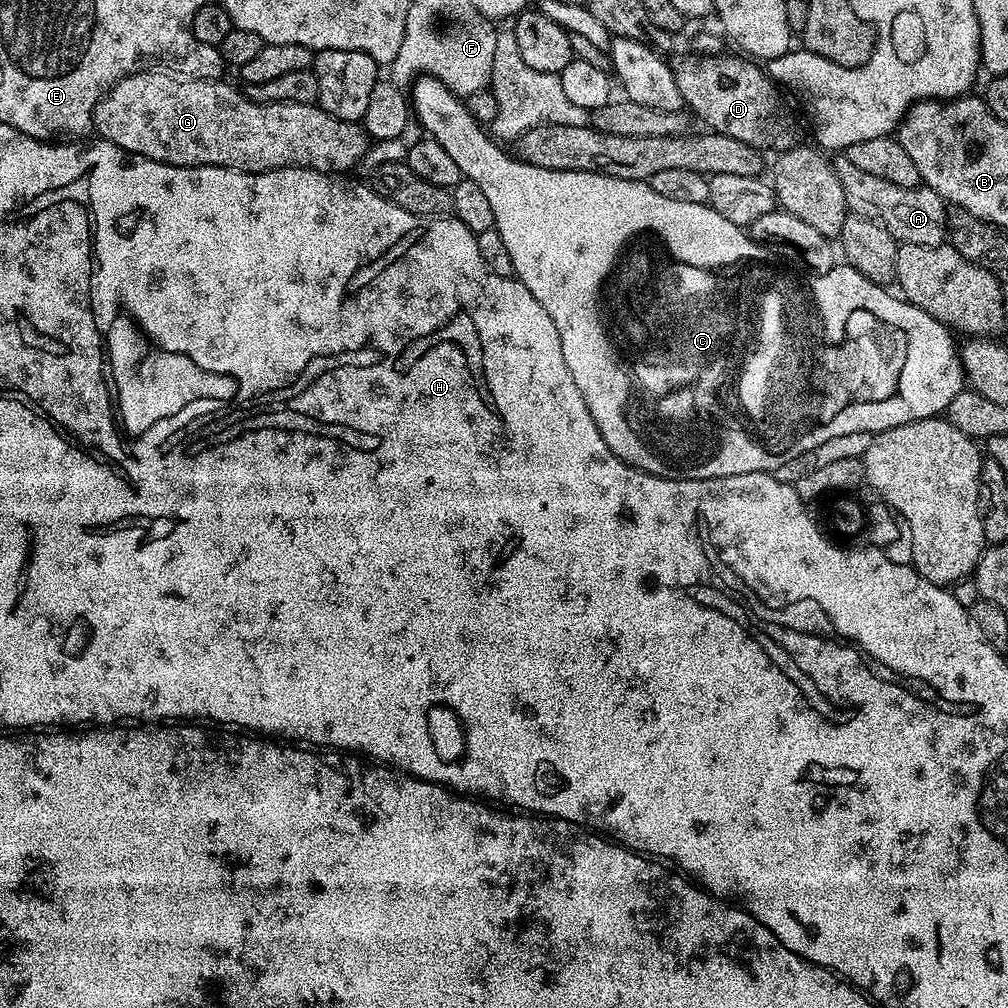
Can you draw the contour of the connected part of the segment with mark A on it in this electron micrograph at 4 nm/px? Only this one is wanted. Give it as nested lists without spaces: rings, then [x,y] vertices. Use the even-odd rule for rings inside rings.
[[[843,154],[835,157],[834,167],[851,215],[881,224],[900,244],[938,246],[948,240],[949,205],[933,188],[894,186],[894,182],[886,182],[886,178],[877,178],[875,174],[854,166],[854,162],[850,162]]]

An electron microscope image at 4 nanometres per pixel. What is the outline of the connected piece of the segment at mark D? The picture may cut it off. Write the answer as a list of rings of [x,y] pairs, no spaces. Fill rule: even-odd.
[[[691,55],[675,61],[672,73],[678,82],[678,90],[682,90],[687,111],[693,117],[696,115],[698,119],[705,120],[711,131],[738,138],[738,142],[746,142],[765,153],[779,154],[798,144],[796,116],[788,109],[780,93],[783,91],[759,63],[749,62],[739,55]]]

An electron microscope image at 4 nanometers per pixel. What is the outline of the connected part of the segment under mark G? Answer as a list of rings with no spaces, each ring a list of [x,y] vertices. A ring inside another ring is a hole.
[[[163,70],[136,72],[133,76],[122,78],[113,88],[108,89],[99,106],[92,111],[92,127],[97,137],[109,140],[111,144],[117,144],[122,150],[133,152],[135,156],[144,156],[148,160],[157,160],[163,164],[186,166],[187,168],[197,168],[199,164],[205,164],[206,166],[218,166],[219,168],[234,168],[237,172],[268,172],[272,168],[297,167],[313,168],[319,172],[344,174],[349,171],[347,168],[354,167],[368,152],[370,137],[359,123],[334,118],[316,104],[259,104],[250,97],[245,96],[239,87],[231,88],[230,85],[224,83],[223,79],[189,80]]]

